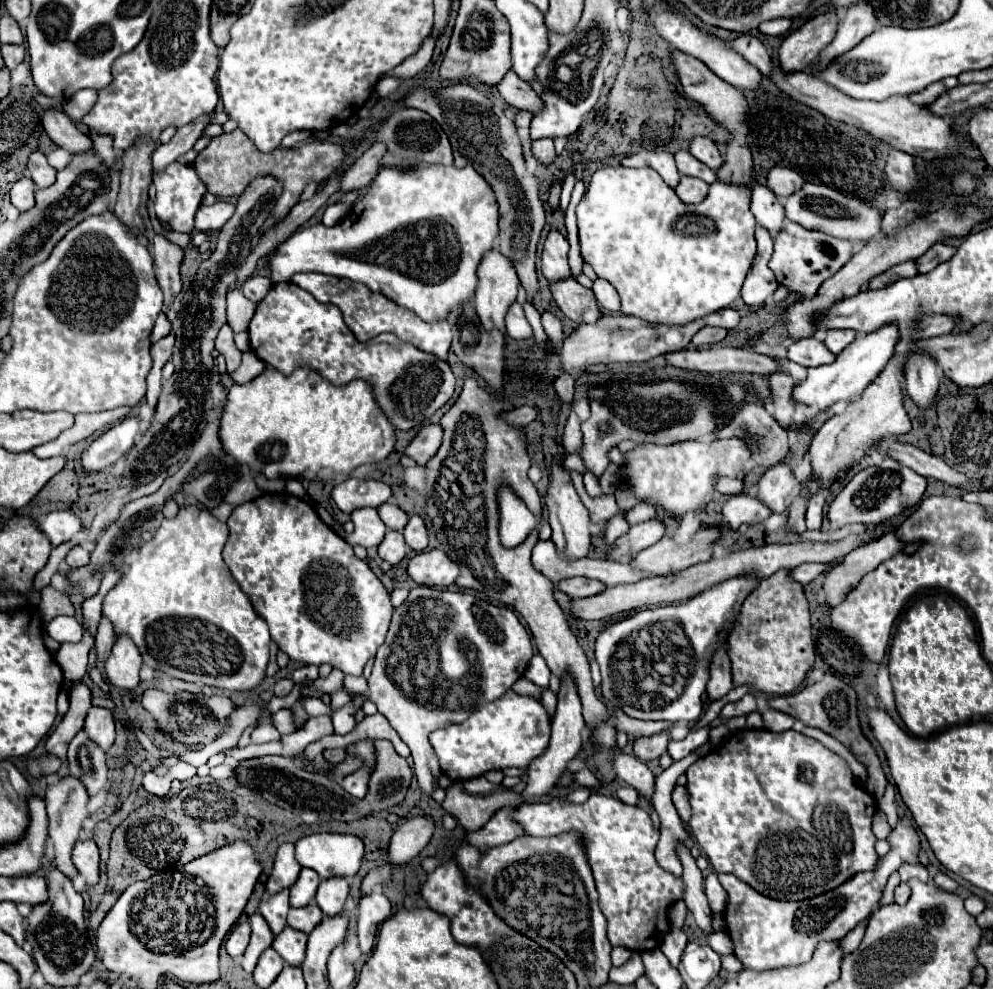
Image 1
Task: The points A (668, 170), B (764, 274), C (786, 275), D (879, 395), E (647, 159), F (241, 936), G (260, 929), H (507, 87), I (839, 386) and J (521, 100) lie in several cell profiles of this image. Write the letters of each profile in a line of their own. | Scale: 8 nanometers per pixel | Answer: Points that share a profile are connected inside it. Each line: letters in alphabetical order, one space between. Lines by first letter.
A E
B
C
D
F
G
H J
I

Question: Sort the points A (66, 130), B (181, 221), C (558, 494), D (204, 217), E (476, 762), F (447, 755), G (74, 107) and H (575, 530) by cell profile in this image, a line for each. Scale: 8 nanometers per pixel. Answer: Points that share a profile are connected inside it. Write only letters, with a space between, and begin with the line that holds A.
A
B
C H
D
E F
G

